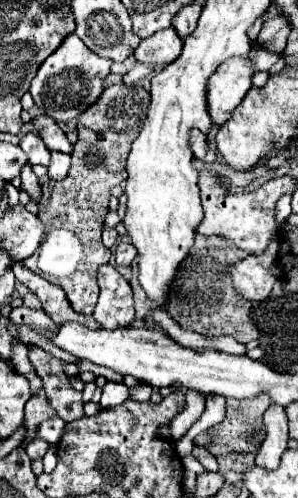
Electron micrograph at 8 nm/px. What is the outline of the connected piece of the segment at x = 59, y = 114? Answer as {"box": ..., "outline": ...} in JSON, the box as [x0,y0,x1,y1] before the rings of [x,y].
{"box":[31,34,111,122],"outline":[[[71,34],[65,38],[65,42],[53,52],[43,64],[41,70],[37,70],[37,76],[31,82],[31,96],[37,106],[43,108],[47,116],[51,116],[57,122],[67,122],[77,116],[81,116],[99,96],[105,88],[105,78],[111,70],[109,60],[93,54],[87,50],[87,46],[79,40],[77,34]]]}

